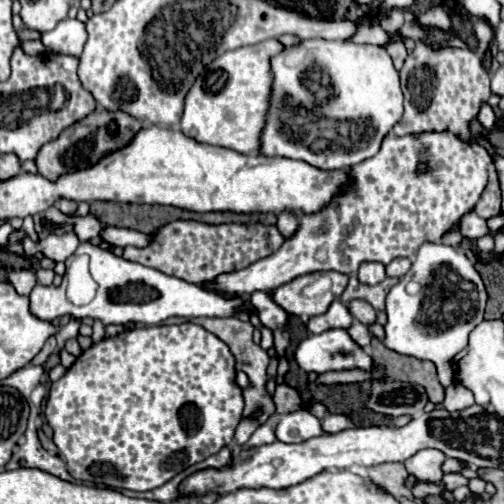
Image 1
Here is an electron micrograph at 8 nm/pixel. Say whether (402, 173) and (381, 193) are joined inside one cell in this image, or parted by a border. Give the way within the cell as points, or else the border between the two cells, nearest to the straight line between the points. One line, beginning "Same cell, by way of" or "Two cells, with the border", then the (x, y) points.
Same cell, by way of (387, 179)

